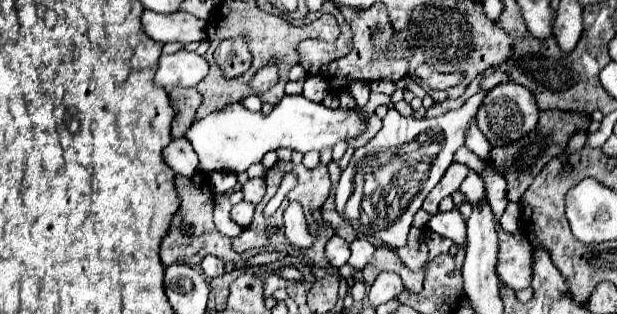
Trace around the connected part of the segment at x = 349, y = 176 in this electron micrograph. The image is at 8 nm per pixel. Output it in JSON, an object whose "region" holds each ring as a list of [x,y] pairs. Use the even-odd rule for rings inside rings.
{"region":[[[481,90],[473,94],[459,110],[435,118],[425,116],[423,120],[401,116],[395,108],[391,108],[383,118],[383,128],[365,146],[355,150],[347,168],[341,172],[337,184],[337,200],[335,200],[339,216],[345,218],[343,210],[349,196],[355,190],[355,182],[365,180],[365,184],[373,184],[375,180],[375,184],[379,186],[371,192],[371,196],[367,196],[373,210],[363,208],[361,216],[357,220],[349,220],[349,224],[357,232],[377,238],[389,248],[405,246],[415,212],[421,208],[425,196],[439,184],[445,170],[451,166],[453,154],[465,144],[467,128],[477,120],[477,112],[487,94],[489,90]],[[389,234],[395,238],[389,238]]]}

